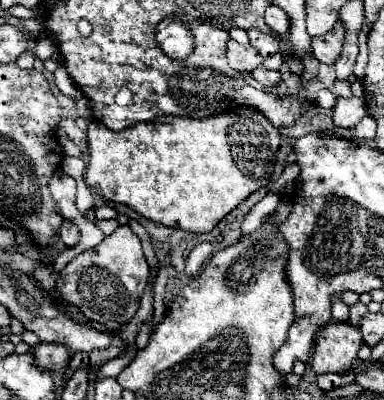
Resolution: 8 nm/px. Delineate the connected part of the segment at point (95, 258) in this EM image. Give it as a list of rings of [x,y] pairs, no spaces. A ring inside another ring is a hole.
[[[119,226],[101,244],[77,254],[57,280],[59,294],[83,314],[99,314],[99,320],[131,320],[139,308],[143,288],[149,280],[149,264],[143,256],[141,240],[129,226]]]

